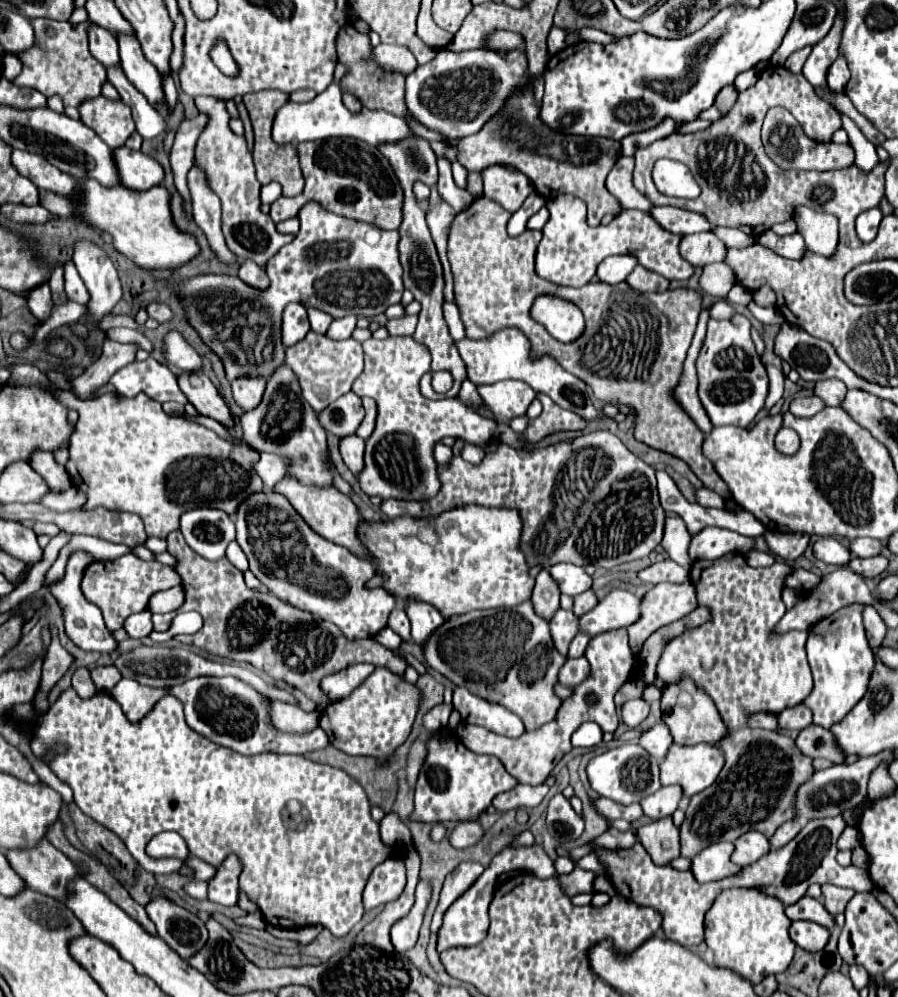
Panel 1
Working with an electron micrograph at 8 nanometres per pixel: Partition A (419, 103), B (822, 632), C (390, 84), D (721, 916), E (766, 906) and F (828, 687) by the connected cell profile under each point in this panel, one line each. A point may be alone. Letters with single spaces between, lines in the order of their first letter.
A
B F
C
D E

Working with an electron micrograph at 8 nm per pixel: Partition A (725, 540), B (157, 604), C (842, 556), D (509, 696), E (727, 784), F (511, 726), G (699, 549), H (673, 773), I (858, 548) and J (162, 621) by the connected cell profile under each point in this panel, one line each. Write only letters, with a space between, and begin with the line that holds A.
A G
B
C
D
E
F
H
I
J

